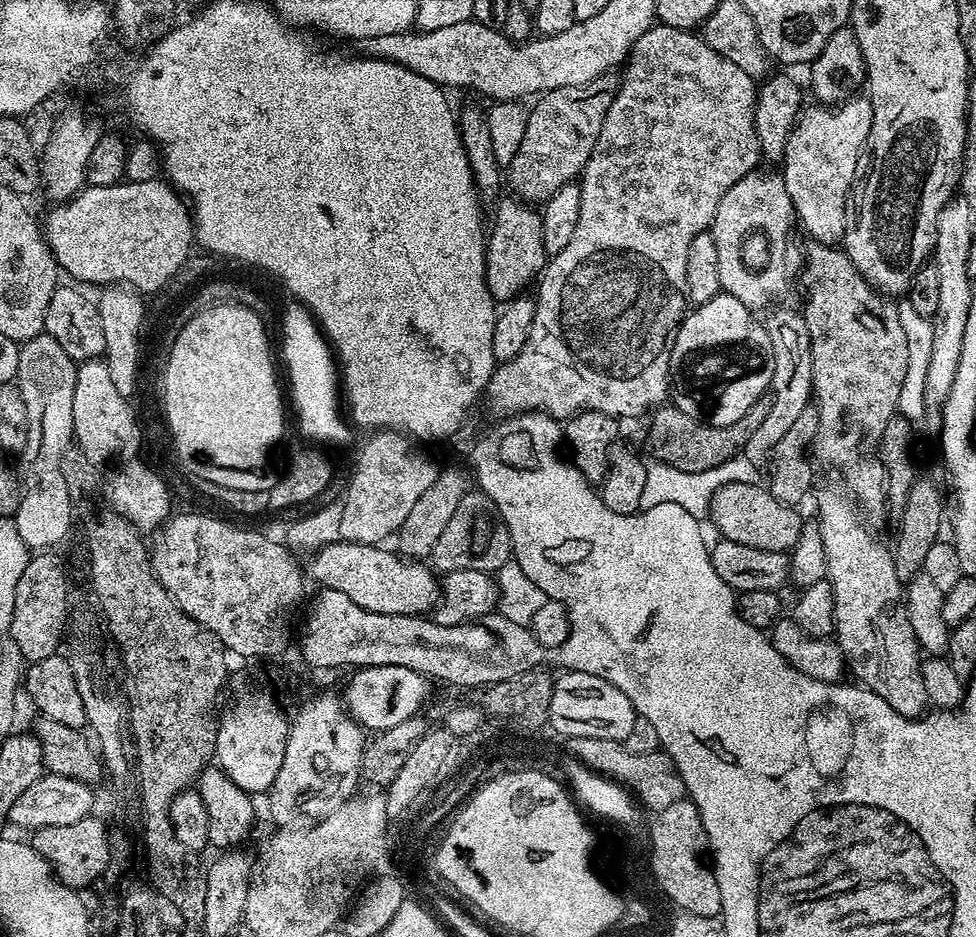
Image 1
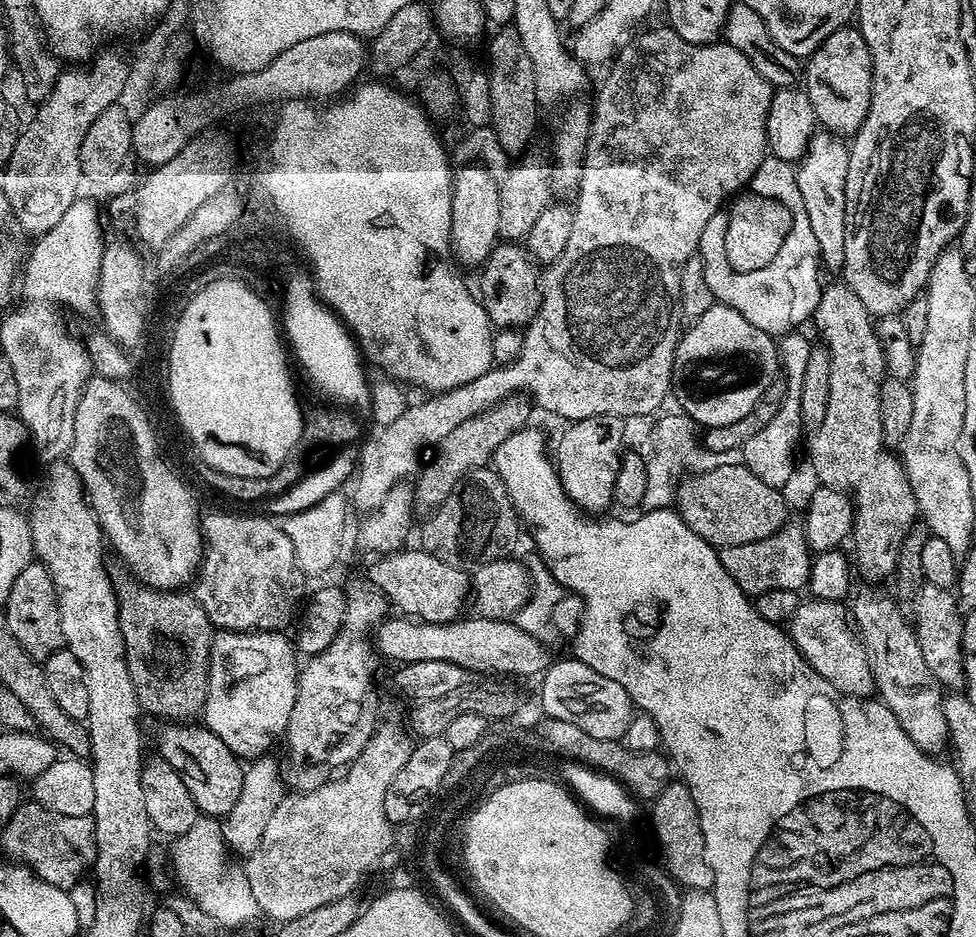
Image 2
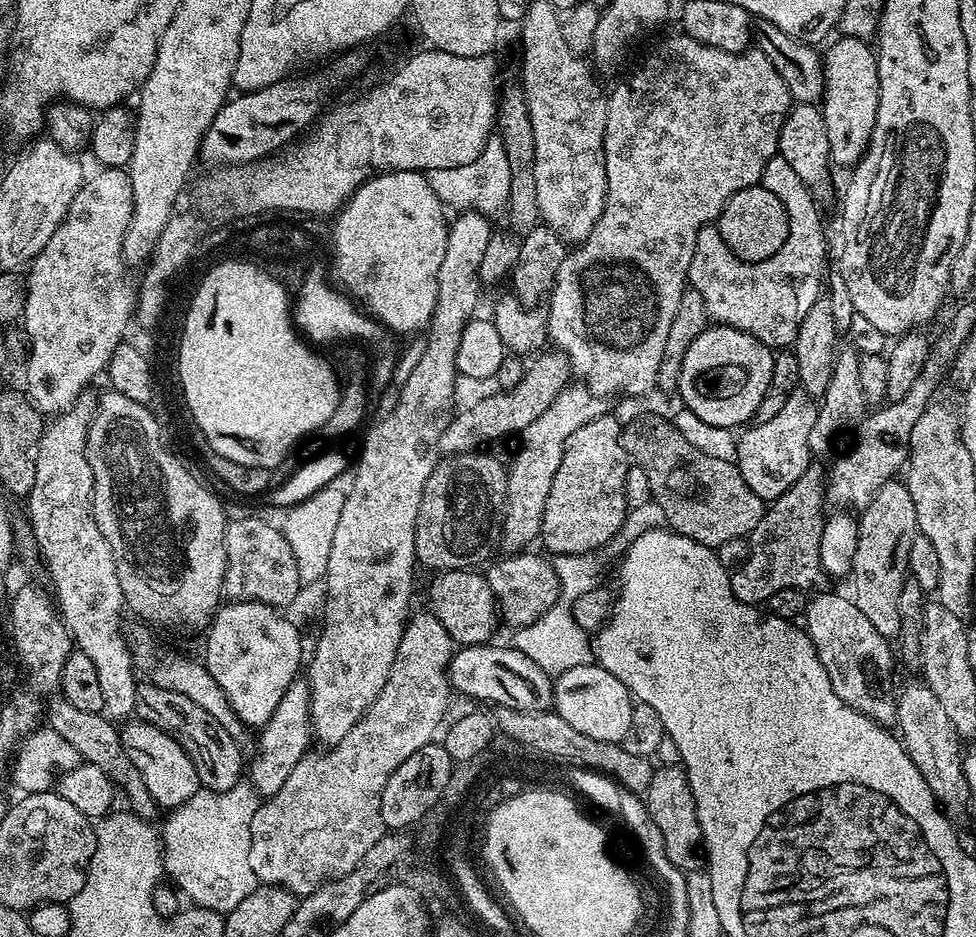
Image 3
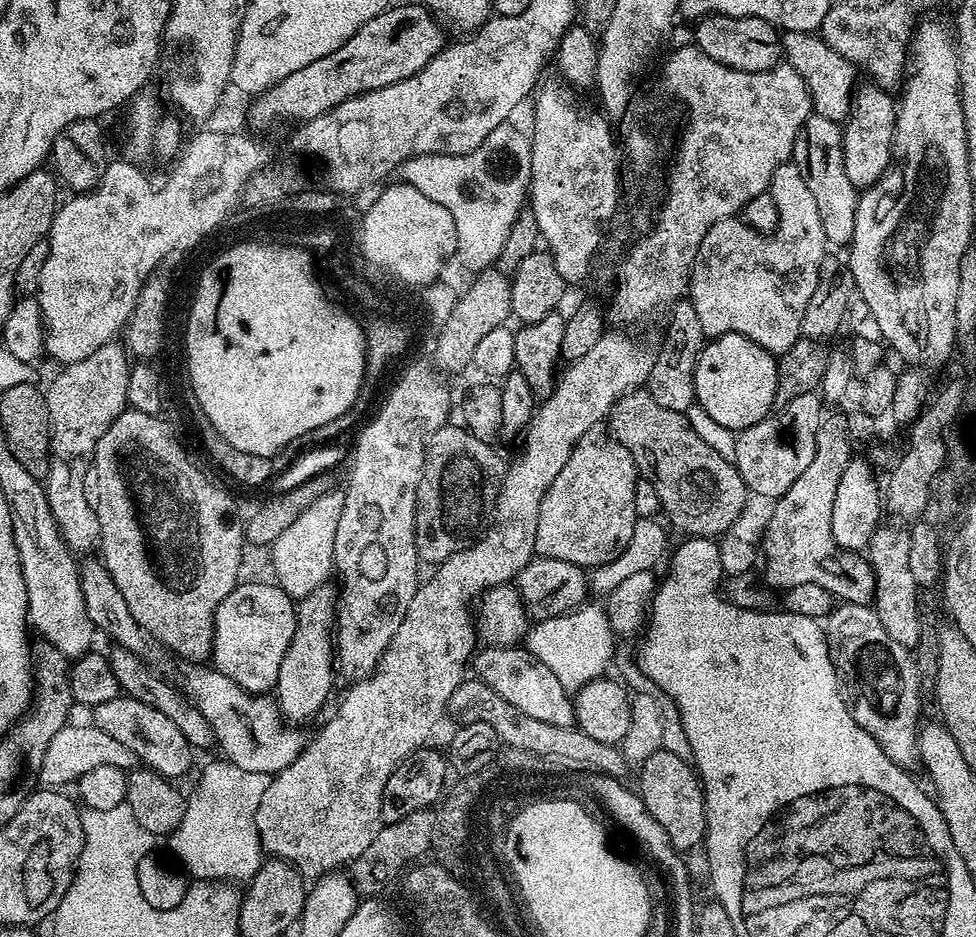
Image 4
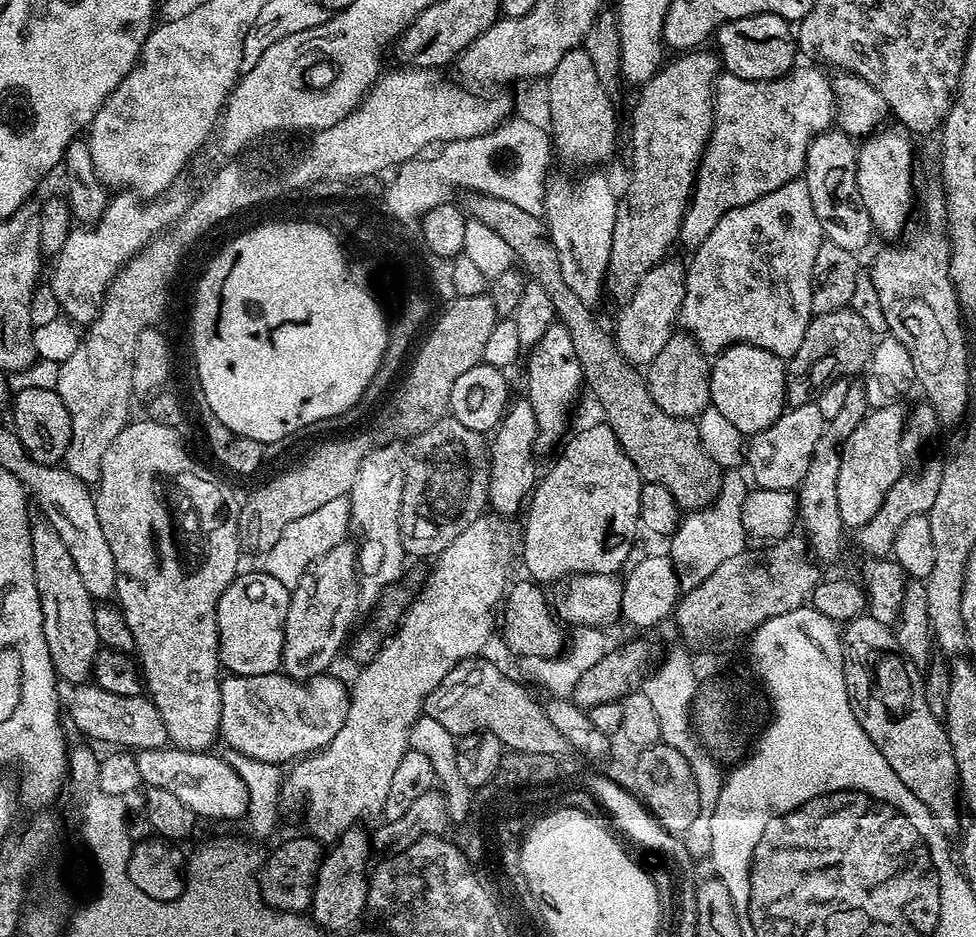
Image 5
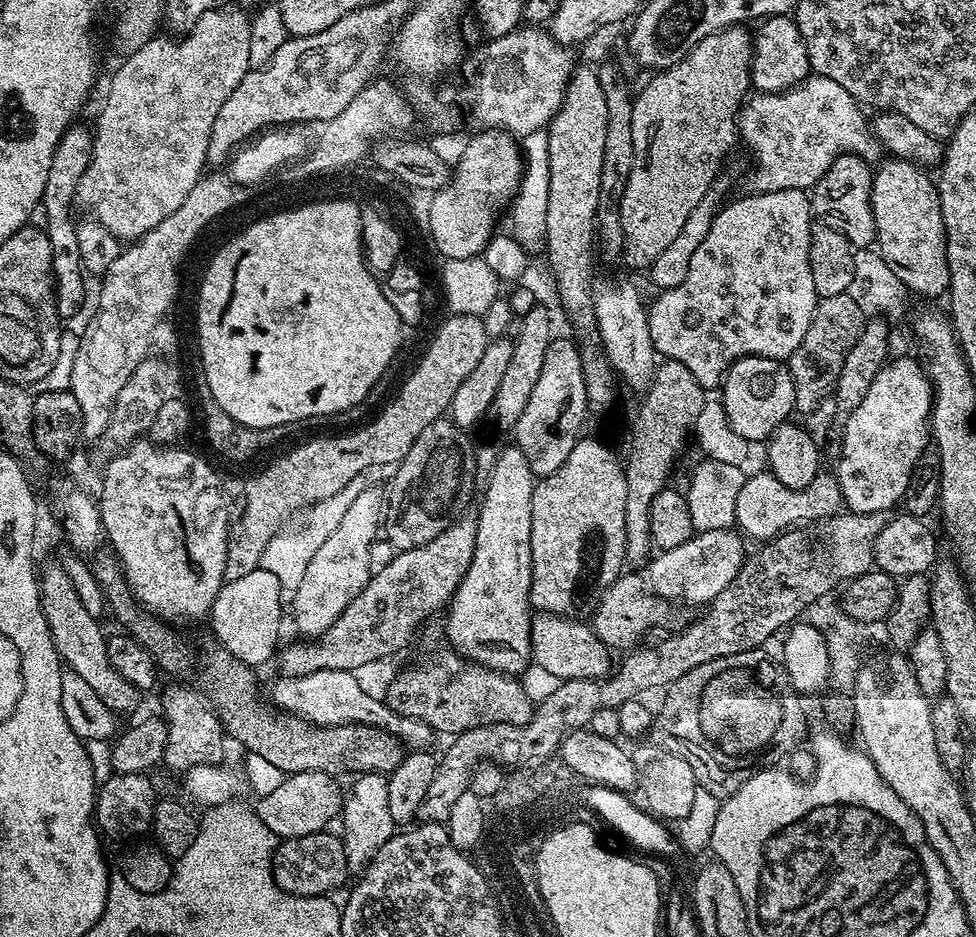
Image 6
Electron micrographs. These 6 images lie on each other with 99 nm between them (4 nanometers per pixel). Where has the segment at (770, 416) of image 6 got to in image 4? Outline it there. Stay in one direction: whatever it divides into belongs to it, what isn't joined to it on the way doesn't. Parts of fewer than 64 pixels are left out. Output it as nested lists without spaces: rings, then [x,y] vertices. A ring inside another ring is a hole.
[[[722,334],[711,337],[694,370],[695,403],[710,414],[714,421],[738,434],[743,428],[754,426],[773,411],[778,386],[777,357],[758,342],[750,342],[742,334]]]

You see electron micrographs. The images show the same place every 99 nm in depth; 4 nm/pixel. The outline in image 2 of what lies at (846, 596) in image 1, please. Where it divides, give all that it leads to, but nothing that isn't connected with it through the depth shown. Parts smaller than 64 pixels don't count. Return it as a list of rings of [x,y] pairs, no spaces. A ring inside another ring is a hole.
[[[860,592],[854,596],[851,597],[850,620],[868,655],[875,695],[892,711],[904,733],[923,752],[940,754],[949,743],[948,727],[937,682],[930,674],[930,666],[926,666],[922,658],[909,617],[900,613],[901,605],[891,595]]]

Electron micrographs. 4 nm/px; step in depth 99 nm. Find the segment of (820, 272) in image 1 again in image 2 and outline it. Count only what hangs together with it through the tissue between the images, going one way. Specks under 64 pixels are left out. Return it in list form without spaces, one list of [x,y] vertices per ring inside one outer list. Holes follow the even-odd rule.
[[[837,282],[823,289],[820,294],[820,301],[816,307],[816,314],[814,317],[814,325],[820,331],[820,336],[823,347],[828,353],[828,362],[830,368],[830,378],[828,382],[829,397],[826,398],[826,416],[822,418],[820,424],[815,425],[812,437],[808,440],[808,464],[812,467],[812,472],[816,475],[815,483],[820,486],[844,486],[840,484],[852,484],[852,492],[850,491],[850,499],[852,507],[854,509],[852,514],[852,530],[850,533],[850,544],[856,547],[856,560],[854,556],[854,564],[860,567],[860,572],[868,580],[884,580],[893,575],[896,568],[896,558],[900,552],[900,545],[904,541],[906,533],[913,527],[912,519],[917,519],[918,513],[916,510],[916,499],[914,498],[914,490],[910,486],[910,482],[906,478],[904,473],[904,465],[895,455],[892,456],[889,449],[884,443],[884,435],[882,434],[882,414],[880,413],[880,383],[883,382],[886,369],[884,366],[884,351],[882,346],[878,342],[876,337],[876,325],[874,323],[874,317],[871,312],[866,310],[866,306],[862,306],[862,302],[858,298],[858,294],[854,294],[854,290],[850,290],[847,284],[843,282]]]

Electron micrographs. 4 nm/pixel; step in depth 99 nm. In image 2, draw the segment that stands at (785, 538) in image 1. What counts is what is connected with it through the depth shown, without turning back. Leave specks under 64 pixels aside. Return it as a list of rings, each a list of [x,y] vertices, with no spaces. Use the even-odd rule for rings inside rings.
[[[727,462],[708,471],[701,471],[692,484],[692,492],[675,493],[675,503],[681,518],[702,539],[719,550],[730,546],[742,546],[746,542],[758,542],[770,538],[789,521],[788,504],[784,492],[762,482],[745,468],[743,463]]]

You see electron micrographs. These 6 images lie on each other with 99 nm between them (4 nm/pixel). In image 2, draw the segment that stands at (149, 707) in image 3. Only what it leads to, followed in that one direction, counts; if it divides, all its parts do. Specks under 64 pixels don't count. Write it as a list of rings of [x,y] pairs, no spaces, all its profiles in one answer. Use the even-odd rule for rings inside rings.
[[[199,723],[161,728],[164,729],[160,732],[159,755],[184,777],[190,798],[194,798],[196,803],[197,813],[211,818],[227,816],[234,802],[238,802],[238,794],[242,794],[245,765],[240,757],[228,749],[222,738]]]

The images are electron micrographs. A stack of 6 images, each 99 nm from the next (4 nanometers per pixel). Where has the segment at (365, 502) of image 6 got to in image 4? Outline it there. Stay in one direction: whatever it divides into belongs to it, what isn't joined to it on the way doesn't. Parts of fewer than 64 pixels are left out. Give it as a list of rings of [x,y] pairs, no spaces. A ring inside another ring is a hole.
[[[328,582],[299,601],[294,638],[290,638],[286,658],[282,658],[282,666],[278,666],[278,682],[274,689],[275,702],[285,721],[310,719],[332,692],[337,611],[338,592]]]

